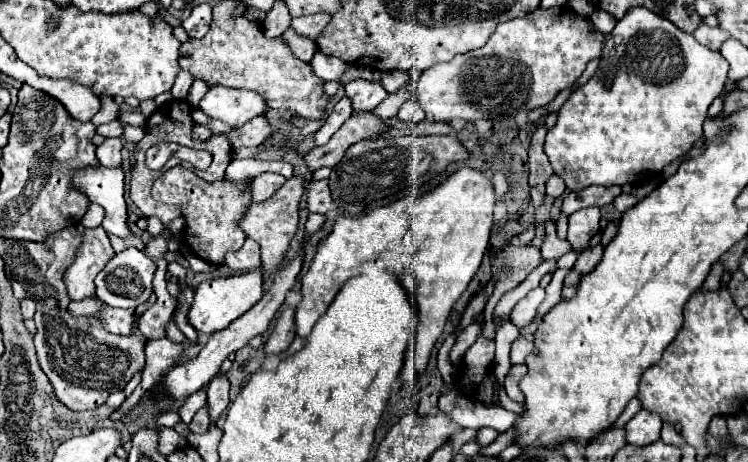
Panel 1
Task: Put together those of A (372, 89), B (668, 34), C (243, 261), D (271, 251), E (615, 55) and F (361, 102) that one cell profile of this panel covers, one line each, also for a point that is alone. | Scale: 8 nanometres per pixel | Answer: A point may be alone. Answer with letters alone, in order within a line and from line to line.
A F
B E
C
D

